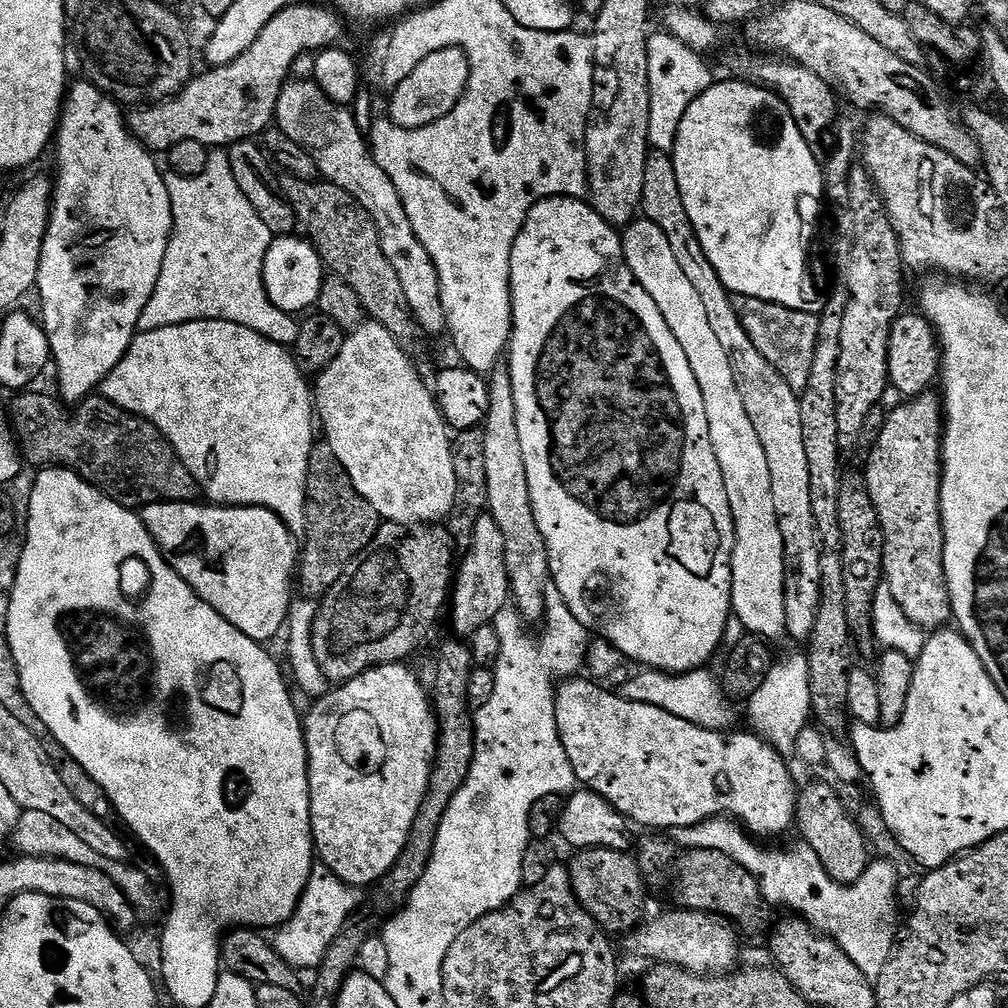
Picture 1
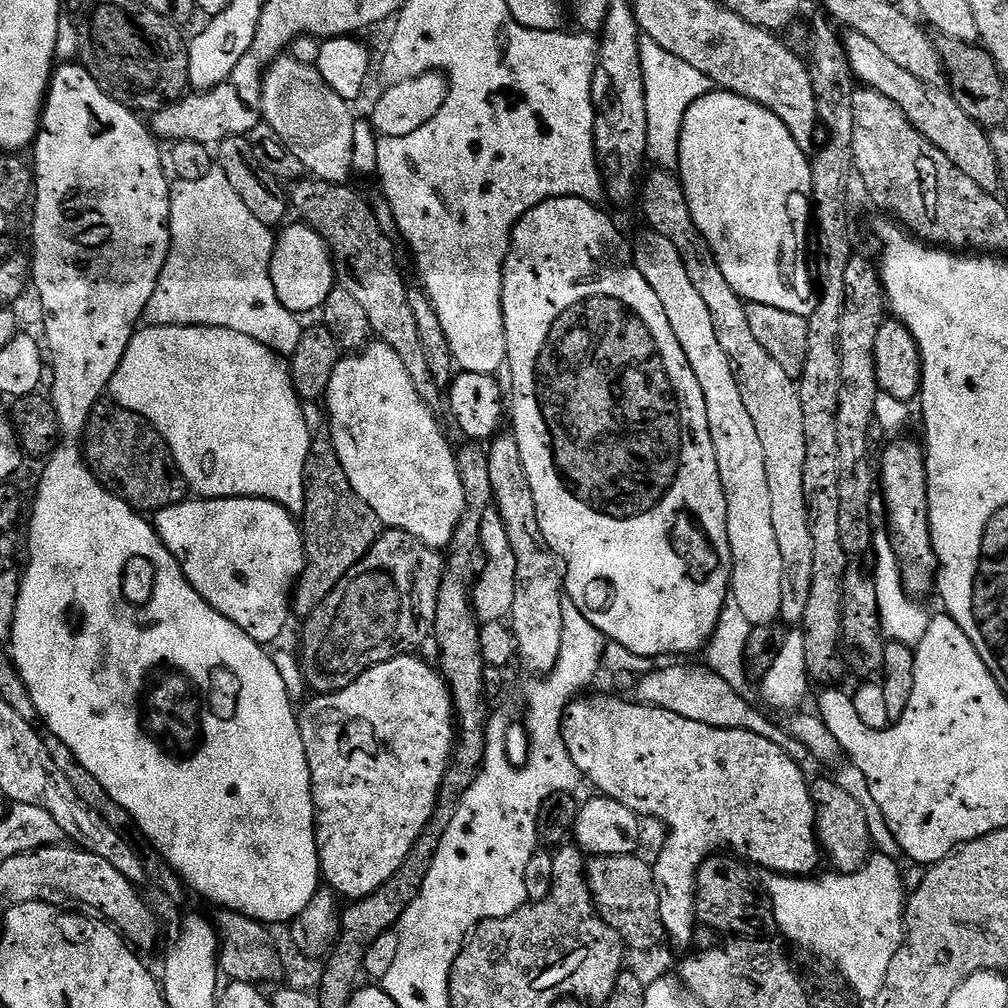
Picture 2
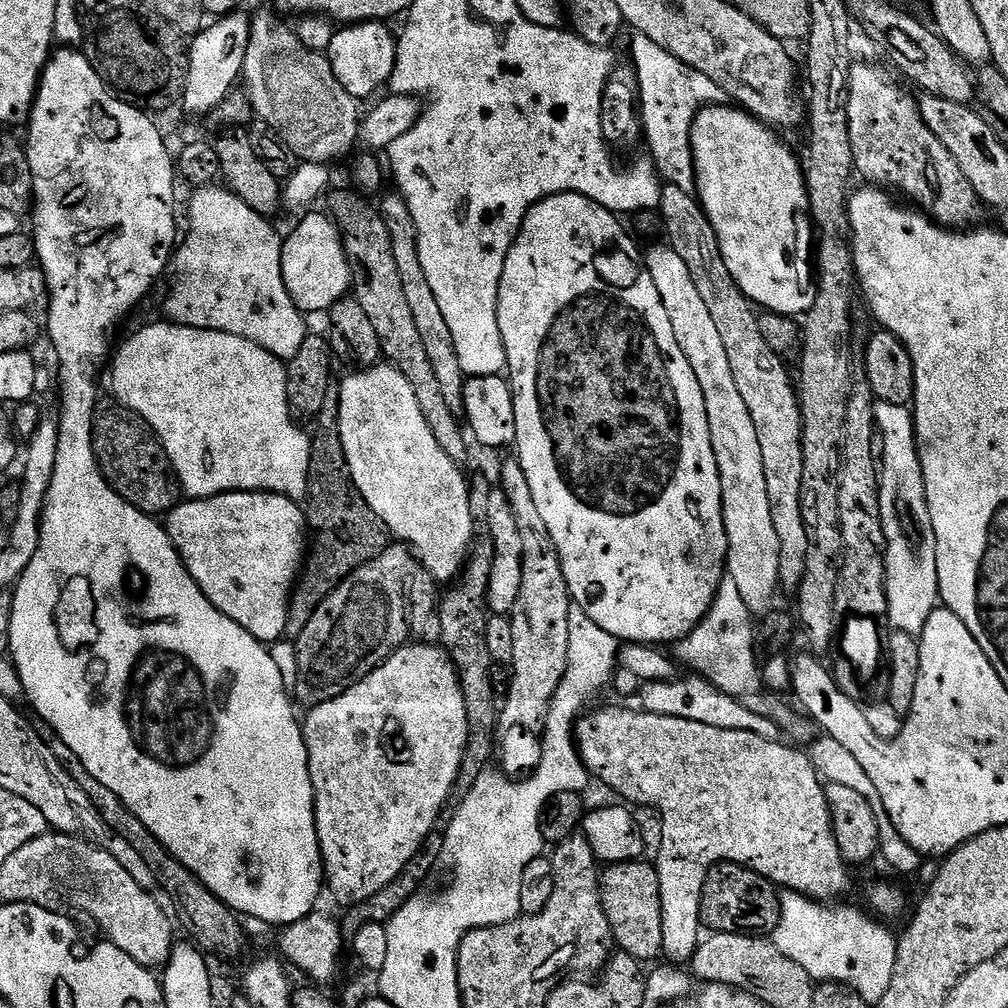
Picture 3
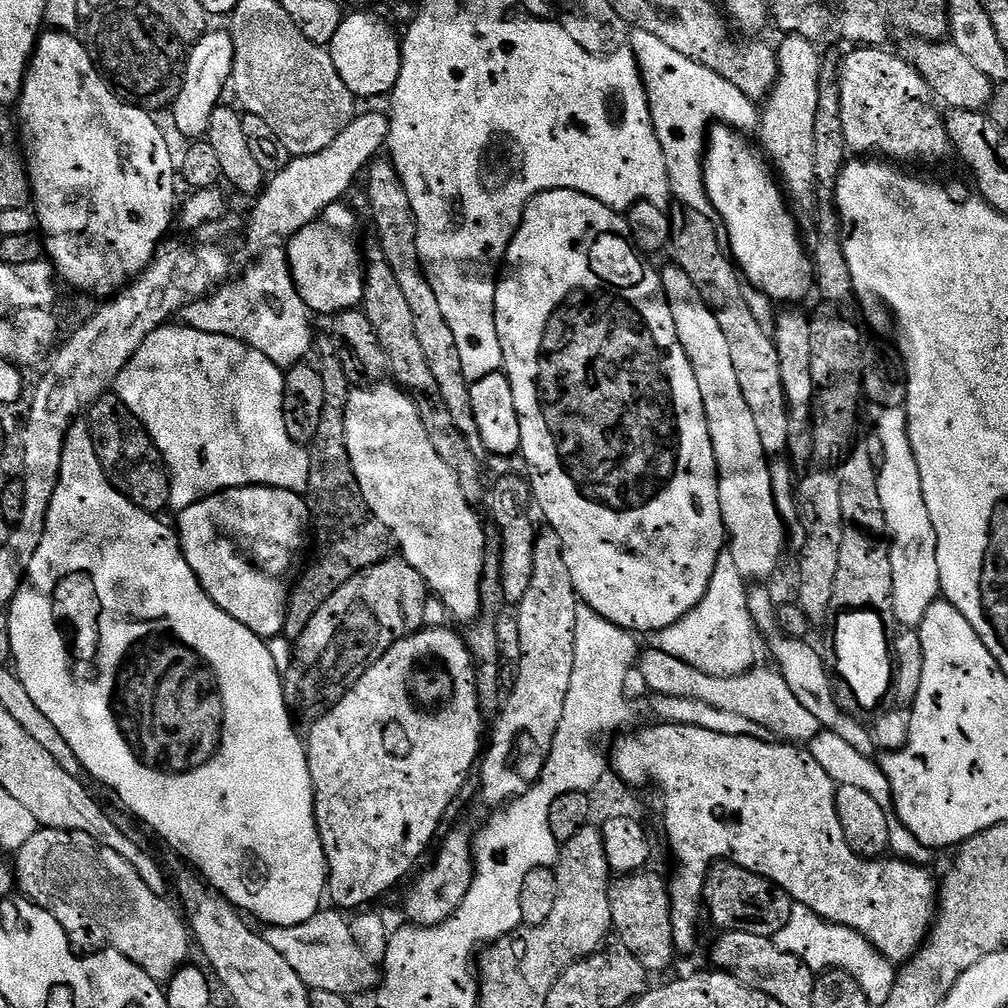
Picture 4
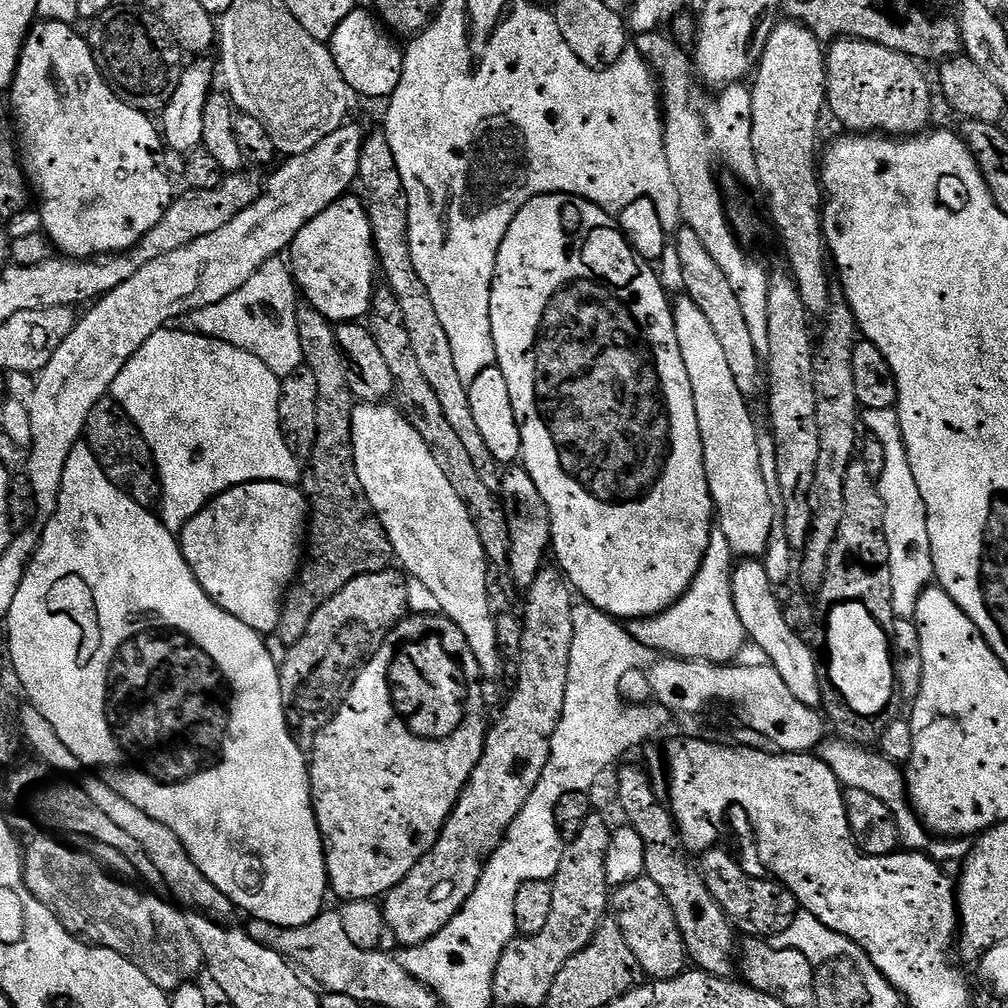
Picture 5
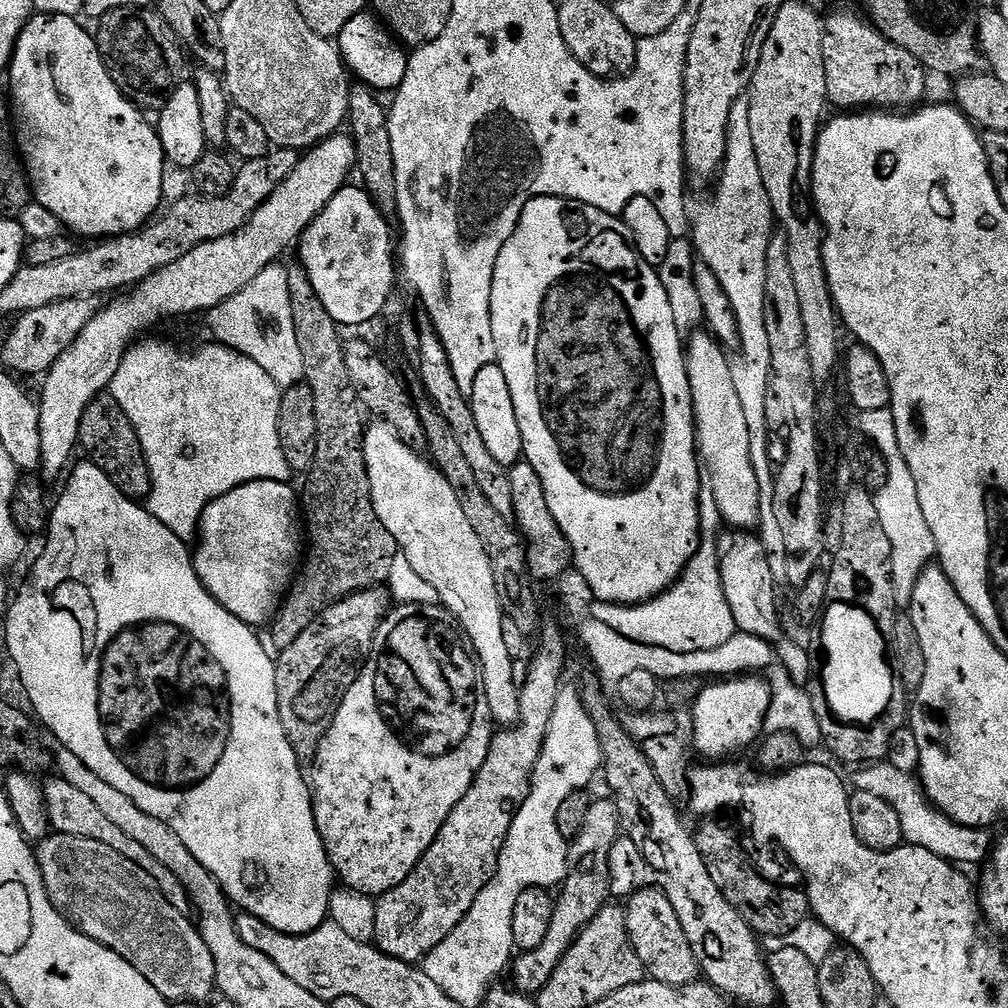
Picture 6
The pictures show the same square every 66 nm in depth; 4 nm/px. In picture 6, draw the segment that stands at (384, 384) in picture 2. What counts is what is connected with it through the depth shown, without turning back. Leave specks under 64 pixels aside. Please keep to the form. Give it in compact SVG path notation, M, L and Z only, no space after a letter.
M372 422L365 427L364 457L374 510L382 526L386 526L386 530L390 530L395 538L399 555L404 556L406 562L410 562L410 566L418 570L418 574L422 574L422 578L426 578L430 586L434 586L434 590L438 590L440 604L451 613L459 631L466 637L479 664L480 683L484 685L493 721L500 726L511 726L520 718L520 684L516 680L517 665L512 663L502 634L502 622L506 617L504 607L500 605L498 590L494 586L494 570L490 570L490 558L486 558L486 550L482 550L478 534L474 534L470 522L466 522L466 514L462 514L454 486L446 482L431 459L424 457L423 460L420 456L423 455L417 449L402 442L402 438L390 425Z

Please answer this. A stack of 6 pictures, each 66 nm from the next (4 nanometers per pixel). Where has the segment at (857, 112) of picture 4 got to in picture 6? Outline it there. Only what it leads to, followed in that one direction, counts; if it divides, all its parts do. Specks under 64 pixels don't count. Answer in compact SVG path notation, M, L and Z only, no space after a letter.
M832 12L826 16L822 58L826 62L829 105L836 110L908 110L919 105L928 88L929 73L910 50L902 50L902 46L890 42L890 38L872 27L871 20L856 12Z

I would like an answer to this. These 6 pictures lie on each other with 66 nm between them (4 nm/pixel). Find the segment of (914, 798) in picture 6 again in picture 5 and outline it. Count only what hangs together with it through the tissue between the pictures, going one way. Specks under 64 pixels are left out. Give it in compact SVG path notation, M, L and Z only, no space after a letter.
M825 738L821 741L818 747L820 760L826 762L826 766L830 766L830 770L834 770L834 774L845 789L866 790L866 794L871 794L873 798L880 799L886 805L886 810L890 810L890 814L894 814L896 825L900 831L900 842L905 849L913 852L926 850L927 855L937 862L945 862L944 860L960 862L969 855L970 844L967 839L933 838L928 829L920 823L916 809L912 807L912 801L908 798L908 781L901 765L888 760L879 751L867 752L866 749L860 748L864 746L859 743L843 738L835 739Z

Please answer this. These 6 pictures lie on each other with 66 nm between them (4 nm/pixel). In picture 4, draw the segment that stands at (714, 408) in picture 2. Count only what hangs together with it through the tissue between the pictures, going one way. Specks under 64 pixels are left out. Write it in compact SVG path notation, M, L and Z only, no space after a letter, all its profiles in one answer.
M669 266L660 272L660 282L670 306L670 314L674 314L674 326L678 330L678 342L682 342L682 350L686 350L686 358L690 358L690 366L694 366L694 378L698 378L698 390L702 390L702 406L706 410L706 422L710 430L710 442L714 446L716 471L720 477L718 498L724 519L726 533L726 550L734 558L734 566L738 566L738 574L748 582L764 582L767 576L776 572L780 564L780 555L784 552L784 531L786 526L776 510L772 498L770 482L770 457L762 446L762 438L758 435L758 425L754 423L754 414L750 414L750 406L746 406L746 397L742 395L742 386L738 386L738 378L734 371L734 361L730 359L730 346L718 326L718 318L710 306L694 290L694 282L686 278L682 269Z

